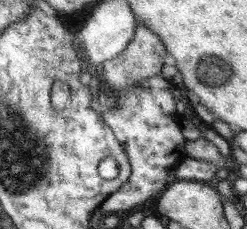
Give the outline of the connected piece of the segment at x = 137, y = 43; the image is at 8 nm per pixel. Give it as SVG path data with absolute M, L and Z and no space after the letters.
M139 24L127 49L117 57L103 62L106 90L119 91L127 86L138 85L143 78L149 79L161 72L165 57L169 55L161 38Z

